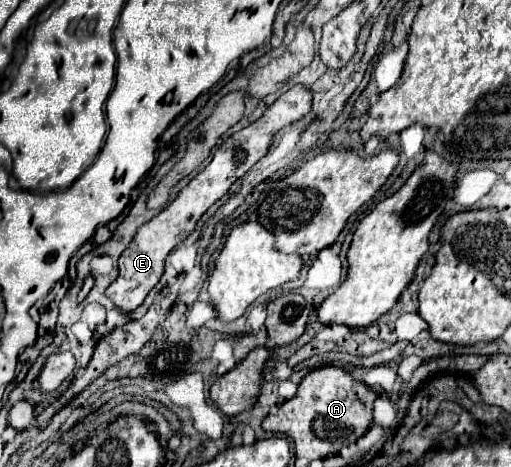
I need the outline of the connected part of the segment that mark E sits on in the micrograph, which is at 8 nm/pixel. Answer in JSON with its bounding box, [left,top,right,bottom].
[106,84,312,314]

